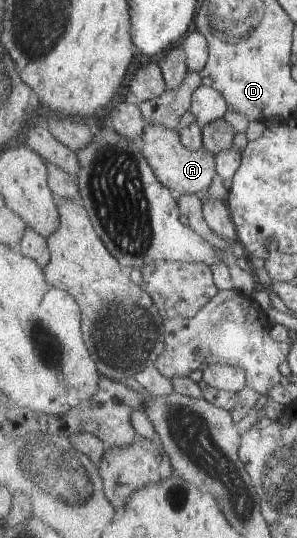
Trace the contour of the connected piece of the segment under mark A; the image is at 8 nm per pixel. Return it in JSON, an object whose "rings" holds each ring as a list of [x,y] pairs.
{"rings":[[[159,124],[146,126],[142,145],[145,159],[155,170],[157,180],[163,186],[167,186],[177,197],[185,194],[200,195],[211,186],[213,177],[216,175],[216,156],[204,147],[191,150],[185,146],[177,129],[171,130]]]}

